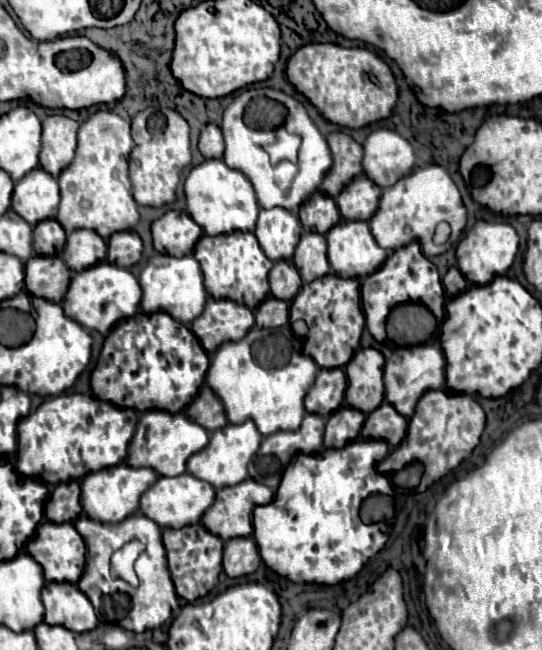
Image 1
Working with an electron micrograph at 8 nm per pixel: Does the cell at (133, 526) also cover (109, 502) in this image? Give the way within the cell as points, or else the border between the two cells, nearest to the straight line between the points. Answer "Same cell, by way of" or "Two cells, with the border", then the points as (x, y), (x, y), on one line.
Two cells, with the border (83, 514), (92, 518), (92, 521), (99, 521), (100, 523), (121, 523), (124, 519), (140, 511)

